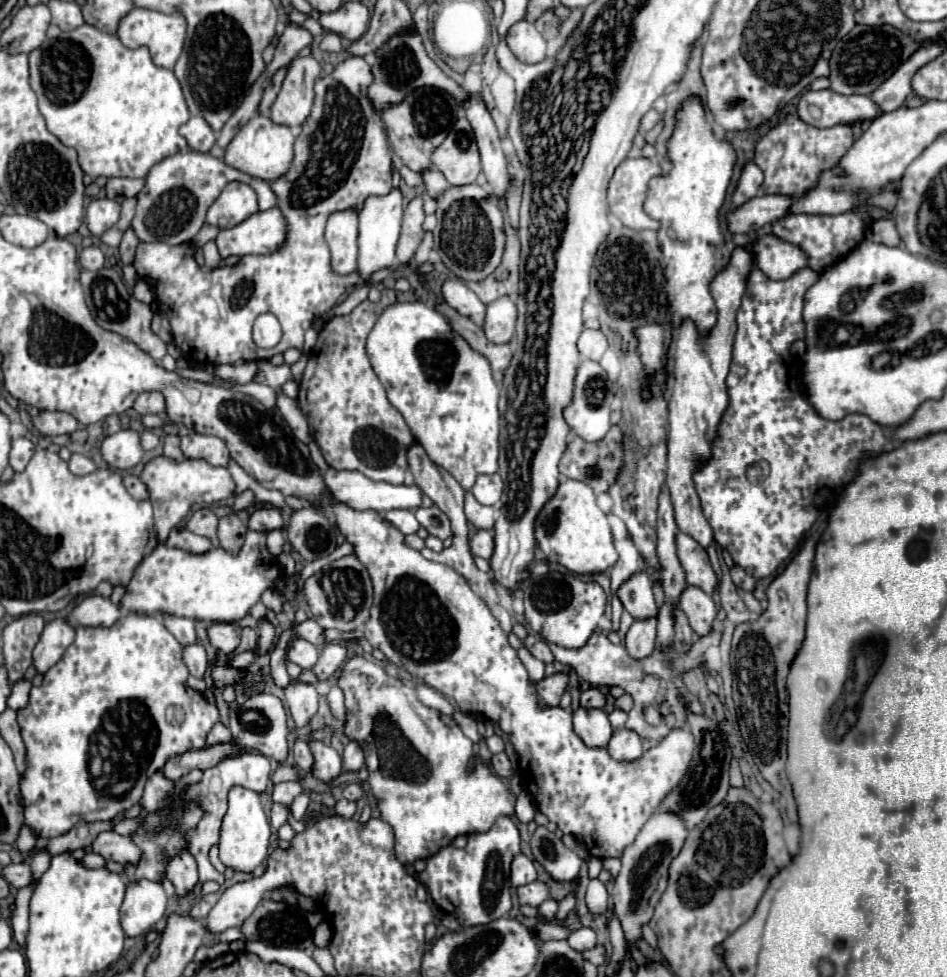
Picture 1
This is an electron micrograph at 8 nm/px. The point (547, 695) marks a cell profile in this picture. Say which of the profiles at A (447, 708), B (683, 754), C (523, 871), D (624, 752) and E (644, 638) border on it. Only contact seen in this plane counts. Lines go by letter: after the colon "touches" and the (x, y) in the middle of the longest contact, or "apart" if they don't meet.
A: apart
B: touches (537, 700)
C: apart
D: apart
E: apart

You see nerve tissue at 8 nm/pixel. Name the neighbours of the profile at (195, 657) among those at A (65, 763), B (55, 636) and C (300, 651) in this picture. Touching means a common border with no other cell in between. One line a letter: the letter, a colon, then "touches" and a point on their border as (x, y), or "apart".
A: touches (184, 662)
B: apart
C: apart

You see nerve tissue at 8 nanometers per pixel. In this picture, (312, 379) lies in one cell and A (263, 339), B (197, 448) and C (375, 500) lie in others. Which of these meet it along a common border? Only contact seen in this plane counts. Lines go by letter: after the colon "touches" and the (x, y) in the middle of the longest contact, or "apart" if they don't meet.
A: apart
B: apart
C: touches (366, 476)

